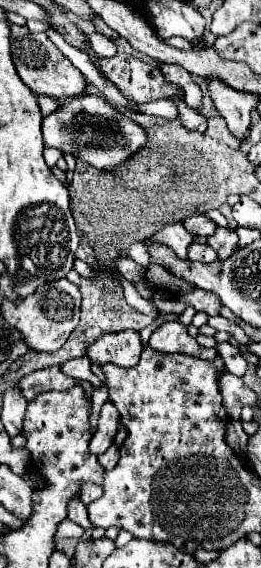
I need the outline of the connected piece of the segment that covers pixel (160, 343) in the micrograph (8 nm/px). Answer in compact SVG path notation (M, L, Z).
M177 321L163 323L159 329L155 329L149 339L149 347L157 353L183 353L183 355L191 355L191 357L199 357L199 359L209 359L209 361L215 359L215 355L217 355L215 349L201 347L187 333L187 329Z

